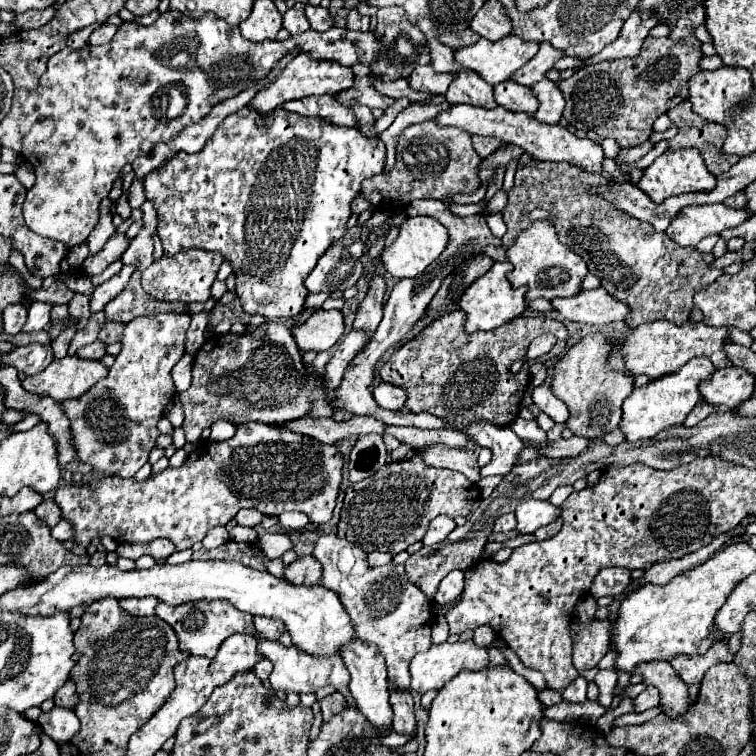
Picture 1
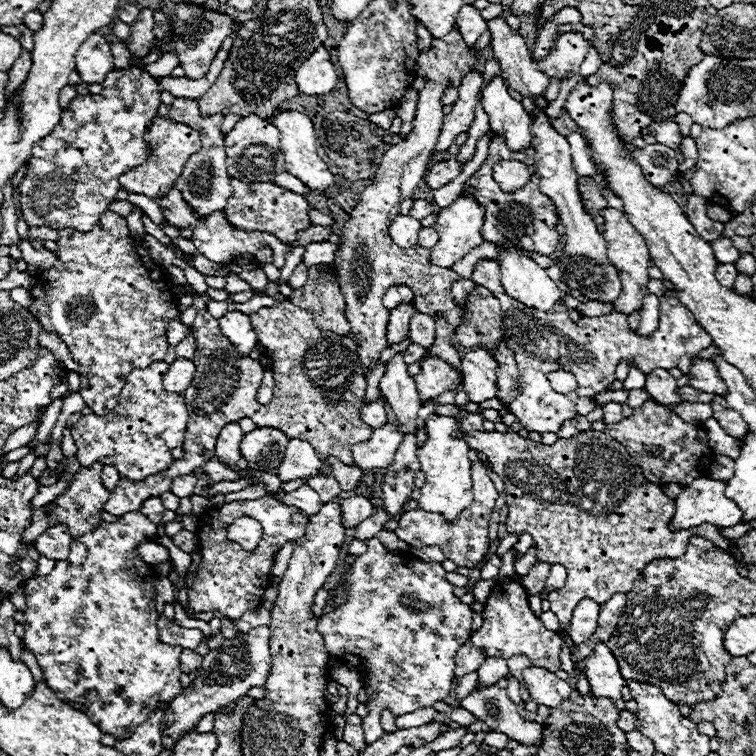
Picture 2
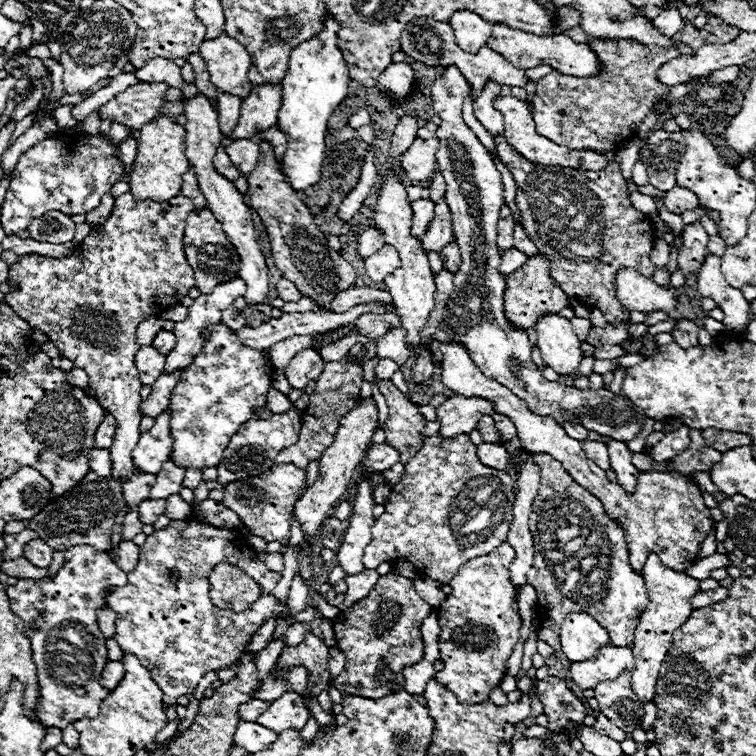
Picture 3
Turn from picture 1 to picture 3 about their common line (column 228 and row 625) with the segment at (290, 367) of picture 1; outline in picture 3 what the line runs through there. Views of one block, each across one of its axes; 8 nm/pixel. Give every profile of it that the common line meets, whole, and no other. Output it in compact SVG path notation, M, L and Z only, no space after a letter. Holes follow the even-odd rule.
M396 574L380 576L366 598L334 618L336 644L346 656L346 668L332 682L334 688L344 696L354 694L364 698L384 698L390 692L404 690L402 670L424 656L420 626L430 612L432 606L416 594L412 580Z

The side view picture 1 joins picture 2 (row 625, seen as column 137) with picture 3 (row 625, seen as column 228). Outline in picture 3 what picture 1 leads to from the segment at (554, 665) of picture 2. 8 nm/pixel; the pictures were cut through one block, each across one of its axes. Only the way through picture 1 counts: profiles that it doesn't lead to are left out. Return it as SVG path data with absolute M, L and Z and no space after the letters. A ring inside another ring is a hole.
M504 542L496 552L469 560L452 578L452 594L438 608L438 646L444 670L436 674L436 680L448 686L462 704L488 700L490 690L502 680L506 672L504 664L518 642L522 620L508 578L508 566L514 554L514 548Z

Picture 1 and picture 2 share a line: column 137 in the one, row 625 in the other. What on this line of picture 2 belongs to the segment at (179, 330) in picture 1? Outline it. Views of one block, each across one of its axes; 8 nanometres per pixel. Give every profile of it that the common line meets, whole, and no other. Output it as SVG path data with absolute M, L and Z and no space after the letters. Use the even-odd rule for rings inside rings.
M372 538L372 540L366 540L366 546L368 550L358 556L358 560L354 564L348 566L344 578L350 580L350 600L348 604L340 606L338 610L334 612L328 612L326 616L320 616L318 618L318 630L324 634L326 638L326 650L332 654L332 656L338 656L340 660L344 660L346 664L354 666L362 678L362 684L364 684L364 690L366 690L366 696L370 700L366 700L366 708L368 708L368 716L364 718L364 734L366 734L366 740L368 744L372 744L376 738L382 736L382 728L380 728L380 716L382 716L382 710L390 710L392 716L402 716L402 714L410 714L410 712L416 712L418 708L428 708L428 706L434 706L436 702L442 702L446 700L452 690L456 688L456 674L454 674L454 668L456 668L456 662L454 662L454 656L458 652L458 648L462 644L466 644L470 640L470 634L472 634L472 608L468 604L462 604L458 596L454 596L452 592L452 584L446 580L446 570L438 564L438 562L418 562L418 560L410 560L410 558L402 558L402 556L396 556L392 552L388 552L382 542L378 538Z

